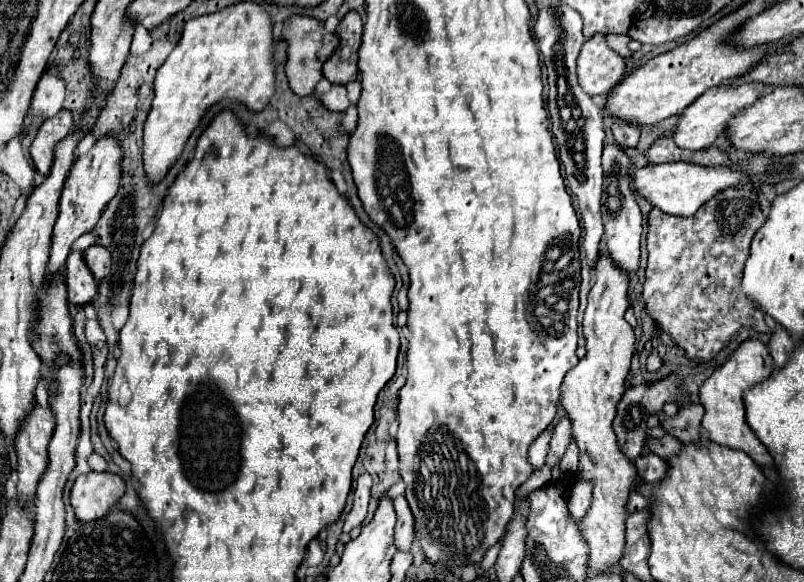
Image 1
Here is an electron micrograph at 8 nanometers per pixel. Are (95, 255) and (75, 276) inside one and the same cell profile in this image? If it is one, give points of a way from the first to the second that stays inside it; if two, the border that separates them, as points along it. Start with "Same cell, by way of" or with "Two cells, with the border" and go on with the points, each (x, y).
Two cells, with the border (83, 252), (84, 260), (86, 261), (86, 264), (88, 265), (90, 272), (92, 272), (94, 278), (99, 282)

